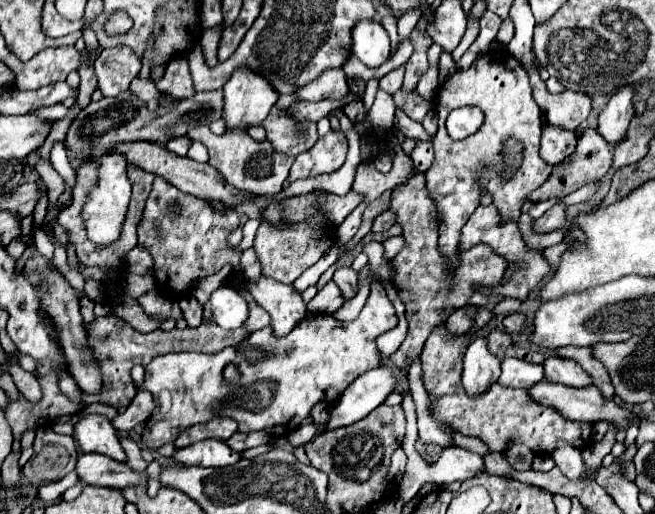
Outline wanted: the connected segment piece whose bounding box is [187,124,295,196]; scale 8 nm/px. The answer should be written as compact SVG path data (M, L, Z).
M197 124L195 128L191 128L191 132L187 132L189 138L193 140L201 140L207 150L209 150L209 164L219 170L223 174L223 178L233 184L239 190L245 192L253 192L253 194L265 194L265 196L275 196L283 190L283 182L289 176L291 164L295 158L279 154L273 150L273 146L265 140L265 142L255 142L253 138L249 138L249 134L233 130L233 132L225 132L223 136L217 136L209 130L209 126L205 124Z

